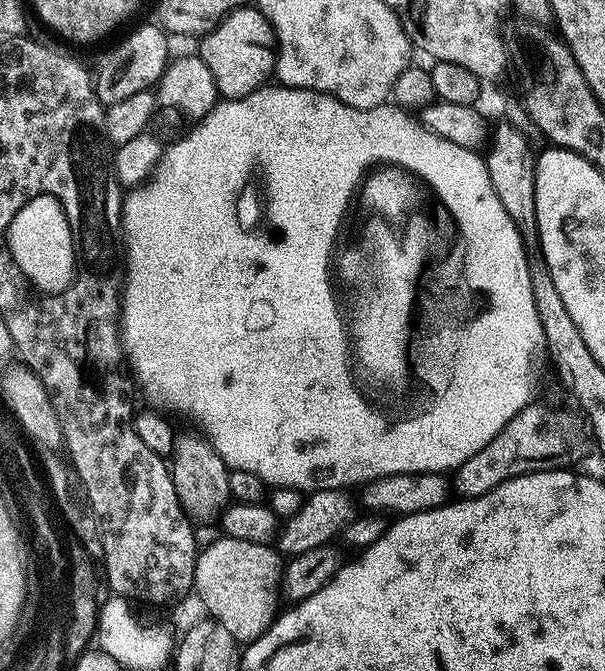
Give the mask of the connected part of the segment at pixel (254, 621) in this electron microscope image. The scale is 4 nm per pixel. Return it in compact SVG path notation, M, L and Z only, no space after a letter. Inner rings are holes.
M221 535L213 544L203 545L196 557L195 595L200 595L209 617L226 626L239 642L251 642L265 632L281 611L282 556L272 544L242 542Z

